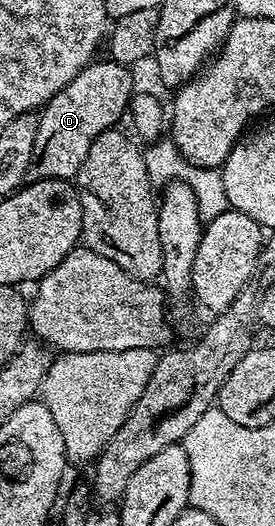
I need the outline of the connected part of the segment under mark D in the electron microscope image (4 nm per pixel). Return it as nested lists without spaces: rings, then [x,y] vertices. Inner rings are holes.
[[[100,61],[89,62],[82,73],[74,76],[74,80],[39,111],[38,137],[34,139],[34,156],[28,169],[31,181],[75,179],[82,160],[86,160],[86,152],[90,152],[90,144],[94,144],[102,132],[113,129],[123,114],[125,117],[134,93],[132,74],[128,71],[131,69],[122,62]]]

